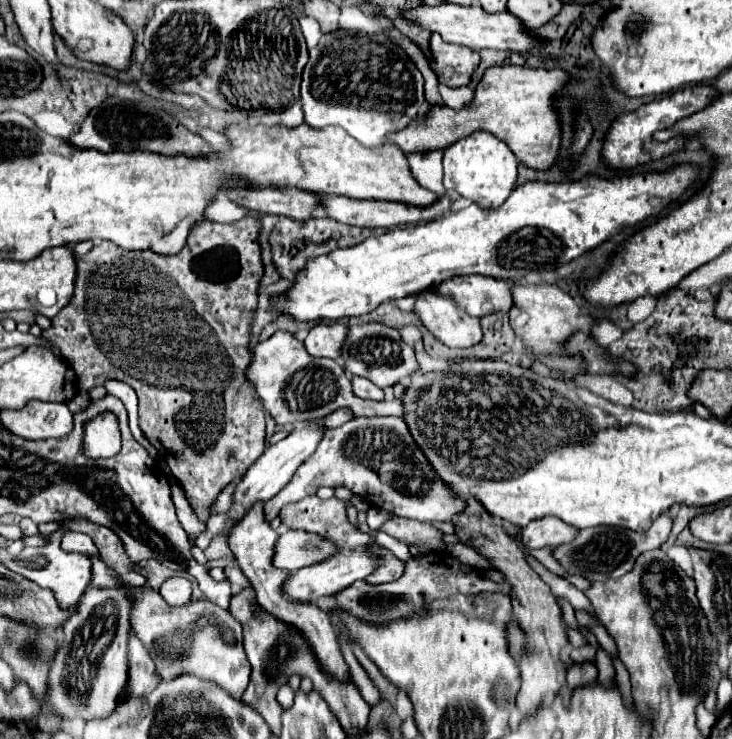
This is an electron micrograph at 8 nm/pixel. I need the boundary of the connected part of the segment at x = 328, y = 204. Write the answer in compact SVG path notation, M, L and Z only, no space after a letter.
M323 196L321 200L325 200L321 208L327 218L333 218L349 226L361 226L361 228L391 228L399 224L417 224L421 220L433 220L433 216L449 210L447 198L439 198L433 206L427 206L427 208L415 208L415 206L407 206L399 202L381 202L381 200L353 200L345 196Z

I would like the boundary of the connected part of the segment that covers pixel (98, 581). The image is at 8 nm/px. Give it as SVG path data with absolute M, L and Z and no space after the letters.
M93 556L91 564L93 564L93 584L91 586L95 586L95 588L121 588L121 586L125 586L117 578L117 574L113 572L113 568L109 568L101 560L101 556Z

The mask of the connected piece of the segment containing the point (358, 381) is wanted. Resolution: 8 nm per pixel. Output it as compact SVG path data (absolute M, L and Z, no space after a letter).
M353 378L353 392L359 398L367 398L367 400L383 400L383 390L377 388L373 382L365 380L365 378Z

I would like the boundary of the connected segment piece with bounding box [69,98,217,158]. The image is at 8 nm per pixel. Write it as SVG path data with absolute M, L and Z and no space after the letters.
M107 98L99 108L91 110L87 120L81 124L81 130L73 134L71 144L77 148L95 148L101 152L131 152L131 150L145 150L155 152L163 156L189 156L189 158L201 158L201 156L215 156L217 152L199 136L187 130L175 116L167 112L155 112L147 110L143 104L119 100L119 98Z

